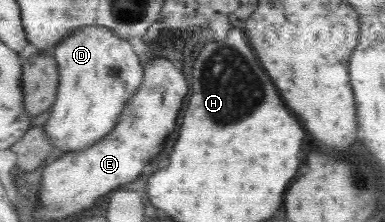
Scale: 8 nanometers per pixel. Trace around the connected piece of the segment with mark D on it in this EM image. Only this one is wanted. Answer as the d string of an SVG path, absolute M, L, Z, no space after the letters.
M86 25L77 29L52 49L60 67L58 99L44 124L44 133L54 145L54 157L78 153L104 140L116 127L124 105L142 85L144 70L141 59L130 43L112 29L102 25Z

